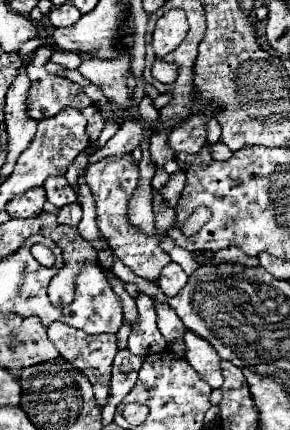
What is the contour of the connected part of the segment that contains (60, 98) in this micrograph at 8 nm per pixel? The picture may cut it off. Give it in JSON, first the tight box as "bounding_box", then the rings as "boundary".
{"bounding_box":[27,47,93,121],"boundary":[[[39,47],[27,65],[27,75],[31,79],[29,115],[37,121],[57,115],[63,107],[81,109],[93,103],[77,83],[45,71],[51,53],[49,47]]]}

